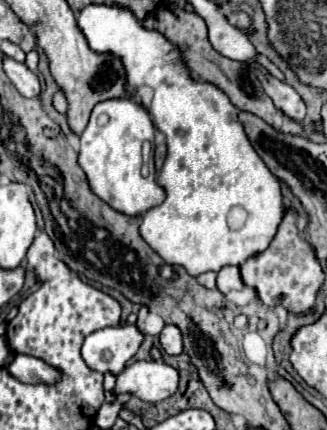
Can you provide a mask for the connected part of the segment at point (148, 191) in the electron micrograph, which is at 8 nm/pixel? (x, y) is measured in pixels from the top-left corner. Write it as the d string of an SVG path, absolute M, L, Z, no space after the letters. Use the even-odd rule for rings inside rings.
M108 99L98 103L80 137L78 165L86 175L90 191L114 211L130 217L146 213L148 209L160 205L166 197L164 189L156 183L154 169L148 177L140 175L144 141L154 143L154 125L148 111L132 99Z

